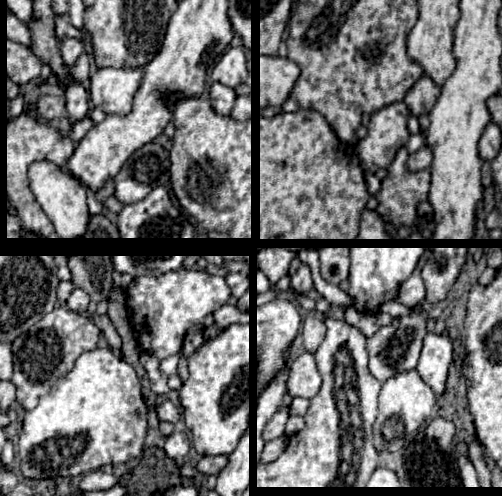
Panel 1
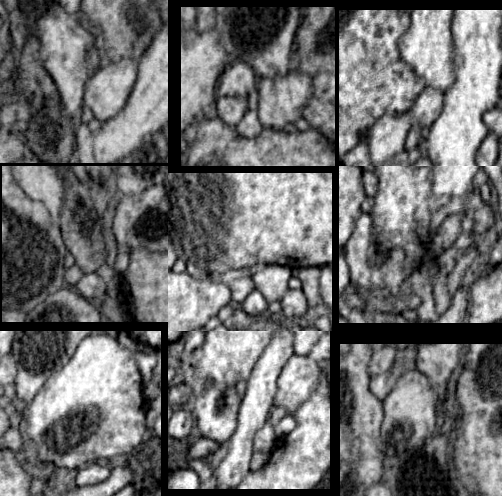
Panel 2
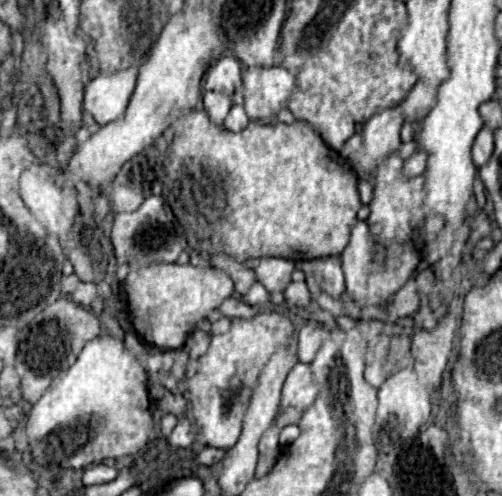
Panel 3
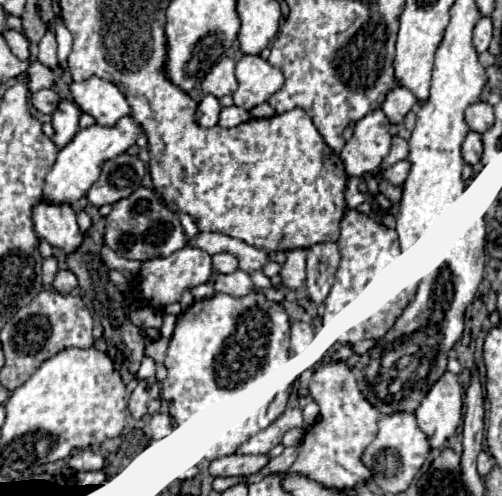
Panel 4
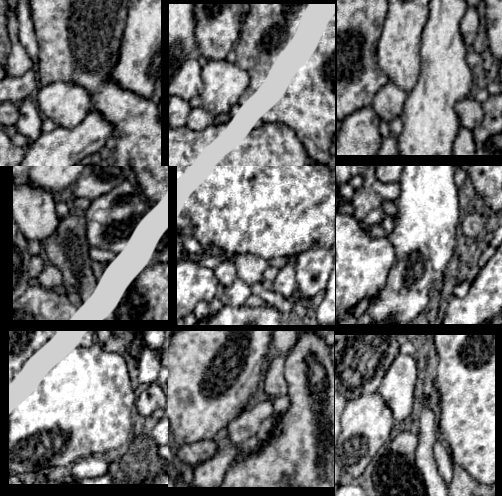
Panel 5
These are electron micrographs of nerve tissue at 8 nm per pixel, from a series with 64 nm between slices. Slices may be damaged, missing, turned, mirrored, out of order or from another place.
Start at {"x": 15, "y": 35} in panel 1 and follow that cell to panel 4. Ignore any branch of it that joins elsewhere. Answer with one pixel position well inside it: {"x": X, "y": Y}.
{"x": 19, "y": 45}

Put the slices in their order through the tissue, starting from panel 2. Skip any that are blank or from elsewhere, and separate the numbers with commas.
2, 3, 1, 5, 4

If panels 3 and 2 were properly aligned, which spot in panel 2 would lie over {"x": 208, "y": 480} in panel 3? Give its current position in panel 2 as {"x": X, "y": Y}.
{"x": 203, "y": 472}

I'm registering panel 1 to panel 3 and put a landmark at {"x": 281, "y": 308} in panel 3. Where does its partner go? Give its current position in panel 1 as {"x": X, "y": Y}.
{"x": 287, "y": 298}

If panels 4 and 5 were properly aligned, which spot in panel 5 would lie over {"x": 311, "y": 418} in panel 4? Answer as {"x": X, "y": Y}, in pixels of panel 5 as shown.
{"x": 285, "y": 407}

